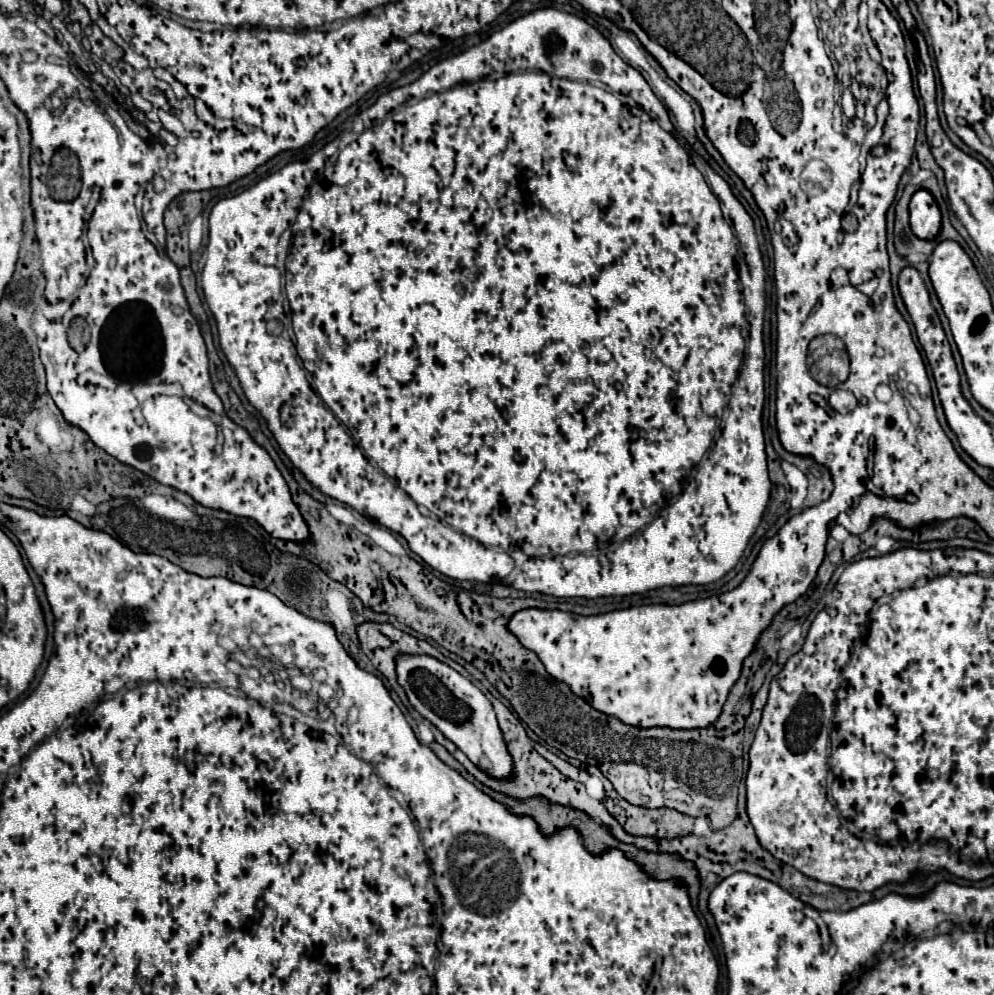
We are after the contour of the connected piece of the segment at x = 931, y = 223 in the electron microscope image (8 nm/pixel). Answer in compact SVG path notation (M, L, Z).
M918 190L910 200L910 226L922 240L934 240L940 232L940 208L930 192Z

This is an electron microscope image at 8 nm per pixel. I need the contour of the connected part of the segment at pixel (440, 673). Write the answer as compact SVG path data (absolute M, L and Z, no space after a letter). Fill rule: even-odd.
M400 654L396 658L396 674L410 704L452 740L480 770L494 778L510 778L510 754L506 752L494 708L468 678L428 654Z

